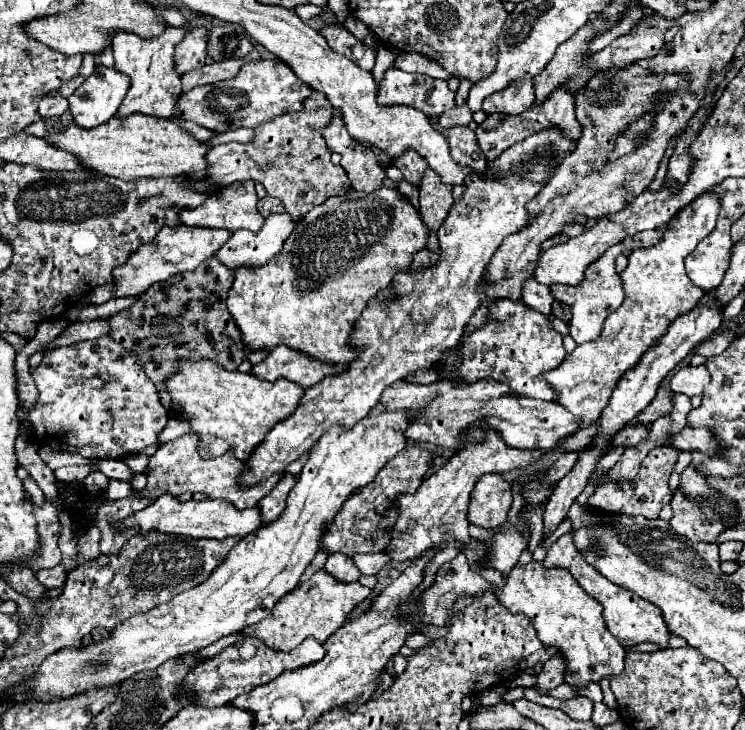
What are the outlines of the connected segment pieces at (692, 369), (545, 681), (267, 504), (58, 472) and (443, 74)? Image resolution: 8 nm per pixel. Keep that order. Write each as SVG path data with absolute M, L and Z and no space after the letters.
M685 366L671 378L671 390L675 394L685 394L689 398L701 396L703 388L709 384L711 374L703 366Z
M553 656L537 674L537 688L539 694L547 694L547 690L557 688L559 684L563 684L563 660L559 660L559 656Z
M285 474L285 478L271 490L271 494L267 494L261 502L259 502L259 510L261 510L261 522L263 524L271 524L273 520L279 518L279 514L285 510L285 500L291 492L291 488L295 486L295 476L293 474Z
M64 466L54 470L57 480L65 482L83 482L83 478L89 475L91 466Z
M401 52L393 66L397 68L403 68L405 72L419 72L419 74L427 74L431 78L439 78L439 80L451 80L453 76L443 68L439 66L435 60L423 56L423 54L417 54L417 52Z

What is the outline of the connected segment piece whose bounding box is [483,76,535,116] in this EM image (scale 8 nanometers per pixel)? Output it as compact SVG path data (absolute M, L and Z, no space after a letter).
M531 76L527 80L521 80L515 84L515 88L507 88L507 92L495 92L495 96L489 96L489 100L483 102L483 112L485 114L507 114L515 116L533 106L535 94L531 92Z

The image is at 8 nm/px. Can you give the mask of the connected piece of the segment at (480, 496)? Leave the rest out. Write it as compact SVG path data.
M485 474L472 491L468 520L481 528L497 528L507 520L511 502L511 484L501 474Z

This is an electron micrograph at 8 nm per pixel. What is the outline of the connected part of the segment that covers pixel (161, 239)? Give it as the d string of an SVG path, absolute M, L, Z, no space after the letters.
M161 228L151 244L143 244L137 248L125 264L113 268L113 298L139 296L149 290L153 284L169 280L173 274L195 270L205 258L215 256L215 252L227 242L231 232L215 230L215 228Z

